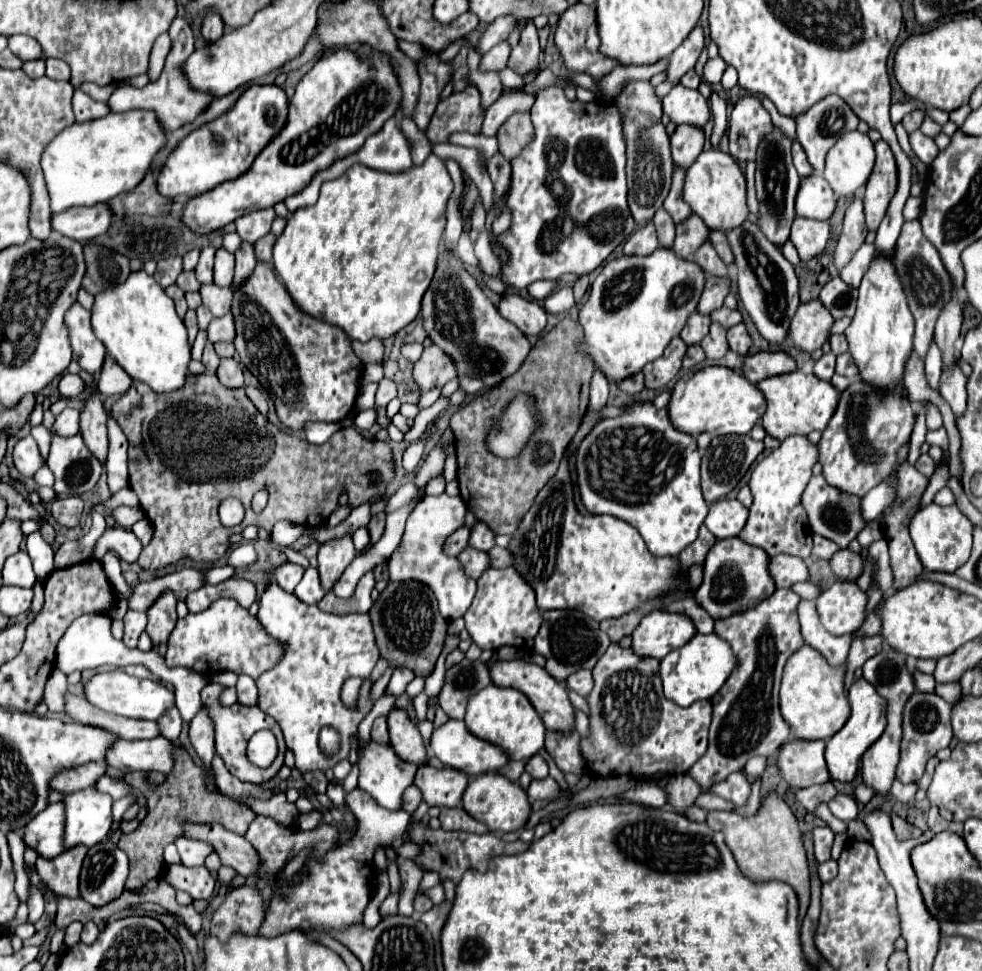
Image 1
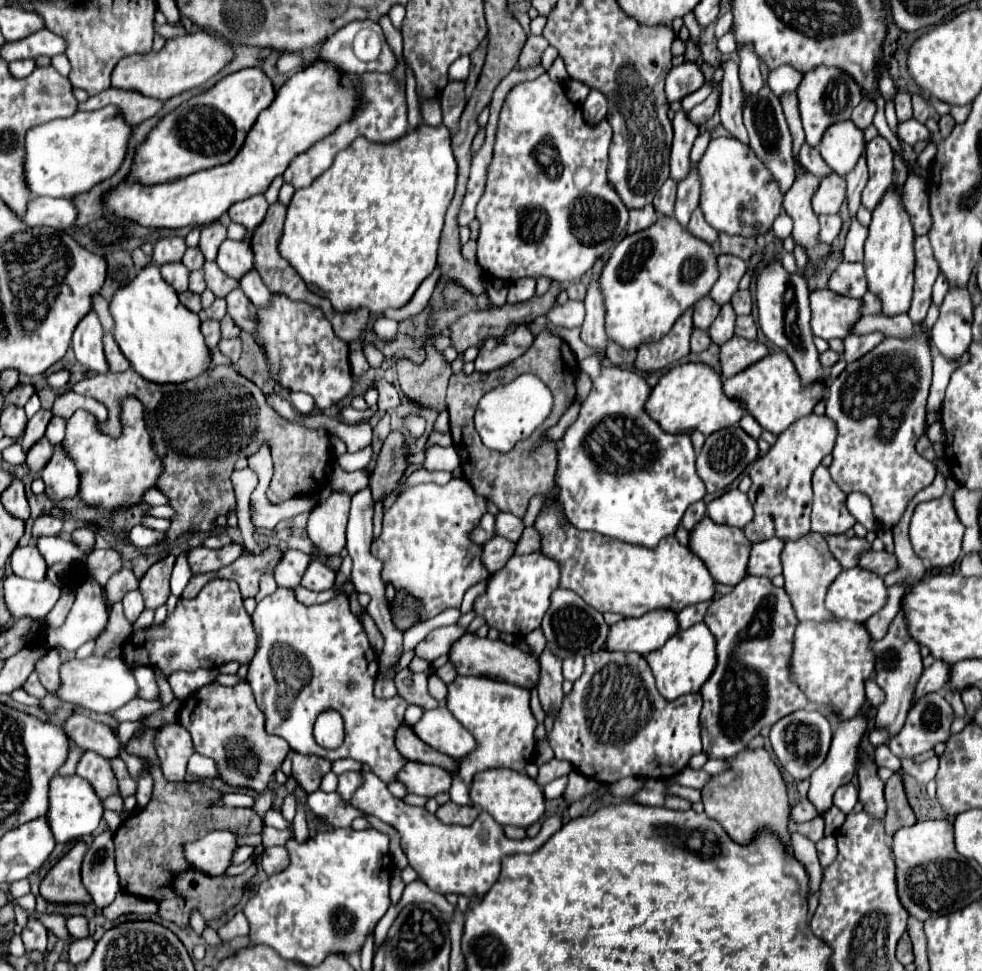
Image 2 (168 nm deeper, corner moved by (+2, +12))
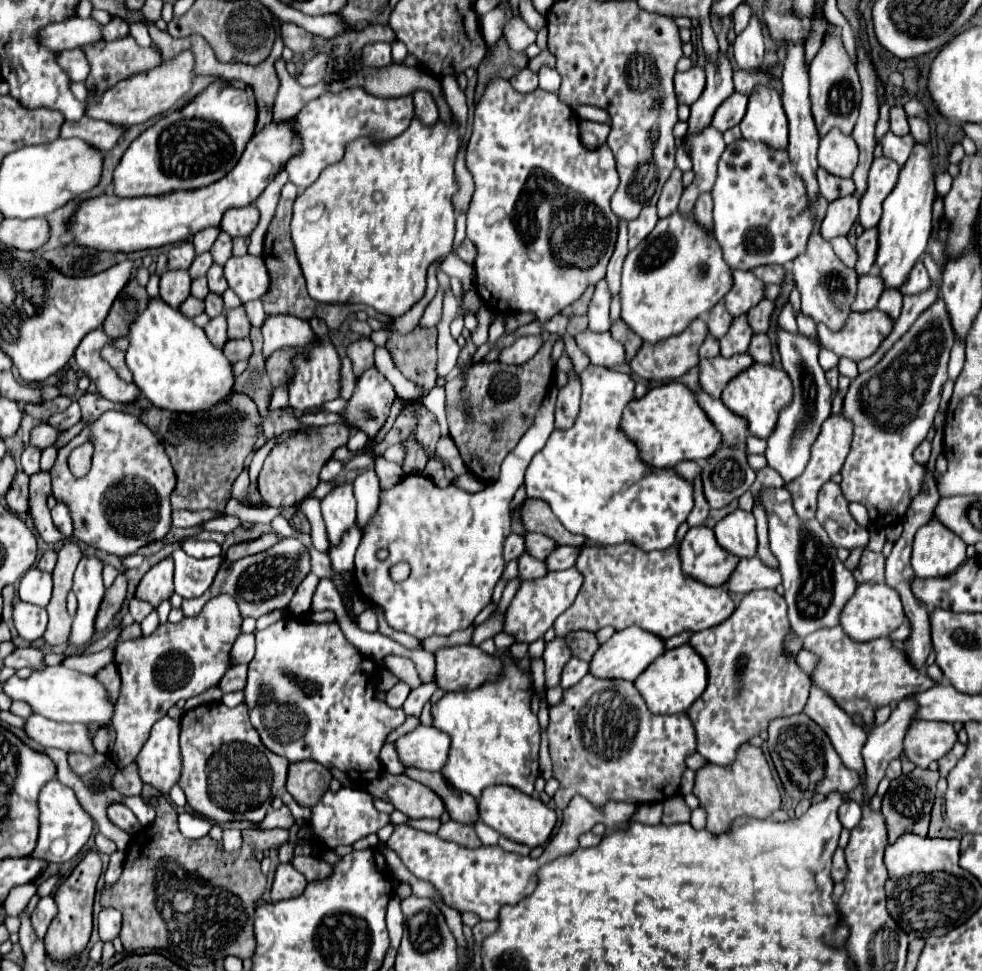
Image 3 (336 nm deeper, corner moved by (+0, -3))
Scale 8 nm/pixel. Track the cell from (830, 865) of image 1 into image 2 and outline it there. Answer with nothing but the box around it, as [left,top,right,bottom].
[816,837,838,869]

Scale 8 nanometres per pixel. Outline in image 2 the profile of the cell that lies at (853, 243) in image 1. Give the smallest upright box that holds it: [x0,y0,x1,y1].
[846,153,868,219]

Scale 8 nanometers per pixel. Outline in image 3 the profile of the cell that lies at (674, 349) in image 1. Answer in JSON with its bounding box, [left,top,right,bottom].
[630,318,708,382]

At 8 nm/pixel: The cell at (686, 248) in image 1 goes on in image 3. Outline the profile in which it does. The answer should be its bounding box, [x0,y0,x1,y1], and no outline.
[680,126,726,218]

